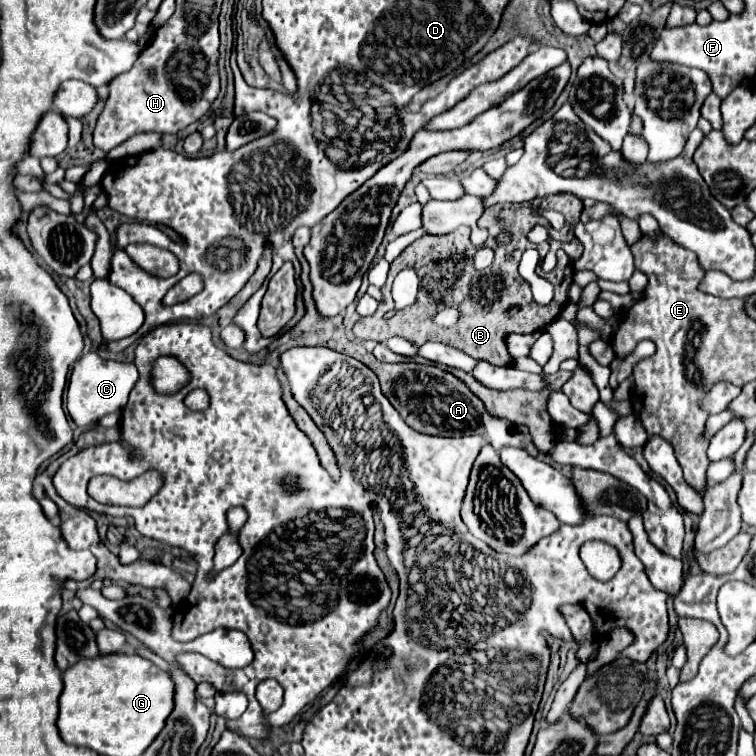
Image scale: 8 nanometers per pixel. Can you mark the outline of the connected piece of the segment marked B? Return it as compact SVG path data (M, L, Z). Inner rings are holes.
M556 193L556 195L546 195L546 197L534 199L534 201L512 203L512 205L498 203L494 207L488 207L486 213L482 215L482 219L478 221L478 227L484 227L490 233L490 239L488 239L486 245L492 243L492 249L494 249L494 263L486 271L478 271L472 265L472 255L474 253L472 253L470 229L468 227L458 227L456 231L452 231L448 235L440 235L440 237L424 235L424 237L416 239L408 249L404 249L404 253L400 257L396 257L392 261L390 271L388 271L388 281L382 287L384 303L378 307L378 311L374 315L364 317L364 319L360 319L354 325L356 337L384 343L390 337L398 335L398 337L404 337L404 339L416 343L416 345L424 345L426 341L438 341L438 343L452 345L452 347L468 353L474 359L488 361L488 363L498 365L498 367L510 367L512 365L512 357L508 355L504 337L510 331L534 333L540 327L552 323L556 317L560 317L560 313L564 311L564 307L568 303L566 293L568 293L572 277L574 277L572 259L562 249L556 253L558 265L556 265L556 269L552 273L544 273L542 267L538 265L536 273L540 277L548 279L554 285L552 303L550 305L538 305L532 299L530 283L524 281L520 277L520 273L518 273L520 257L530 247L530 241L528 241L526 235L536 223L540 223L540 225L544 225L550 231L550 235L554 239L558 239L562 243L572 241L574 239L572 231L574 231L576 223L580 221L580 213L582 213L582 201L578 197L574 197L574 195L570 195L570 193ZM548 209L560 211L566 217L566 223L564 223L564 227L560 231L554 231L546 217L536 215L536 211L548 211ZM500 231L510 231L512 233L512 243L508 247L500 247L494 241L496 233L500 233ZM410 265L416 269L416 273L420 277L418 299L416 299L416 303L412 307L394 311L394 303L392 303L392 297L390 297L392 281L394 281L398 271L402 271L402 269L406 269ZM512 305L520 305L520 313L514 315L514 317L504 317L504 309L508 309ZM444 307L456 307L460 311L460 321L452 329L442 329L442 327L434 325L434 321L432 321L432 317ZM386 311L394 311L392 319L384 319Z

